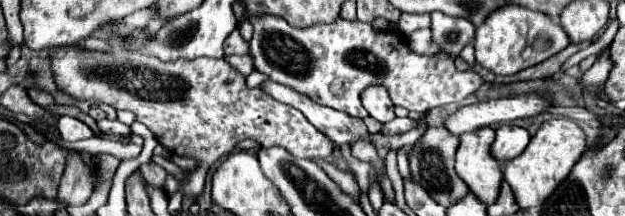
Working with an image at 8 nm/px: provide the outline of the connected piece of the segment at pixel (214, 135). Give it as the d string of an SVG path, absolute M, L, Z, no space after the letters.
M59 49L51 53L51 65L55 81L65 93L75 99L103 101L115 109L133 111L137 121L147 125L165 149L195 161L193 169L183 171L185 179L167 173L163 185L167 195L181 191L197 199L209 167L231 153L243 139L255 139L261 147L279 145L297 159L335 163L331 141L301 111L275 101L263 87L249 89L245 77L225 59L177 59L165 63L145 51L113 49L111 53L99 53Z

